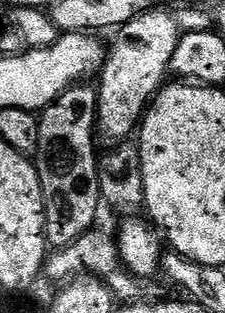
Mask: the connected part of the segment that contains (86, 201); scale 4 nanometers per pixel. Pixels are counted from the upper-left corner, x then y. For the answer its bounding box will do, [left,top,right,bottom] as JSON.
[35,84,102,250]

